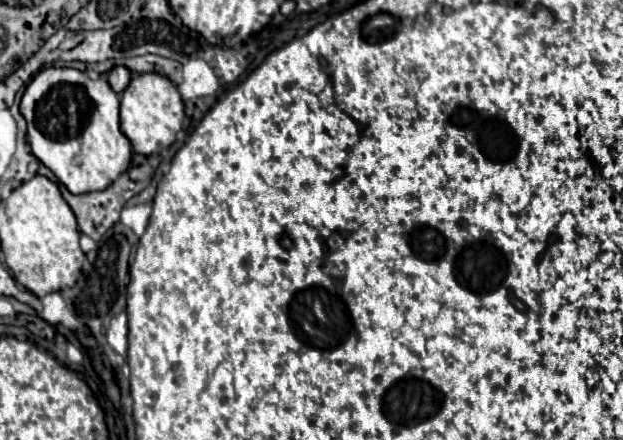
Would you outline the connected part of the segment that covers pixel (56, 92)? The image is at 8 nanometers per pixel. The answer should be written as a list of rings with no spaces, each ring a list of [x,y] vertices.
[[[45,67],[27,85],[19,111],[27,121],[27,143],[31,153],[45,167],[49,167],[55,177],[69,191],[73,191],[73,195],[81,195],[85,191],[103,191],[109,187],[109,183],[113,183],[113,179],[127,171],[131,163],[131,143],[121,131],[119,95],[109,87],[105,77],[93,77],[85,71],[69,67]]]

